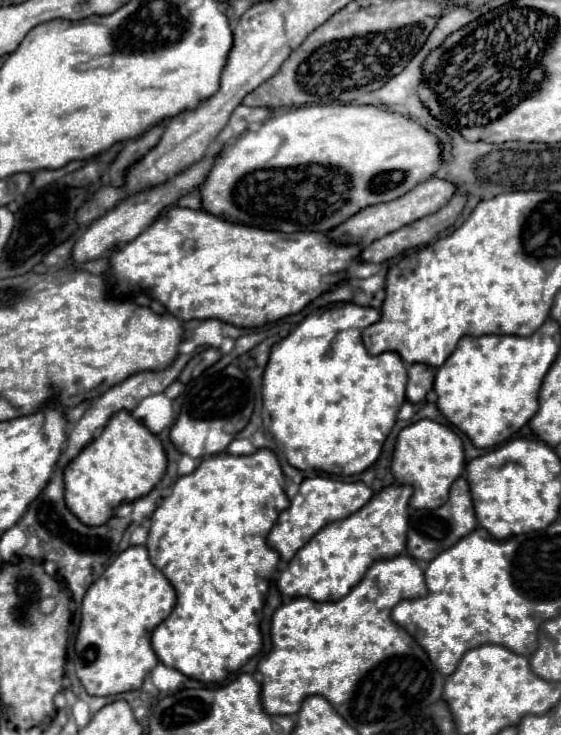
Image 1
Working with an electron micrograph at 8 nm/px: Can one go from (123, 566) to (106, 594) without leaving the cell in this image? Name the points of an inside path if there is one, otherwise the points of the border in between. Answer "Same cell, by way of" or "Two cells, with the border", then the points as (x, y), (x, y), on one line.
Same cell, by way of (116, 581)

